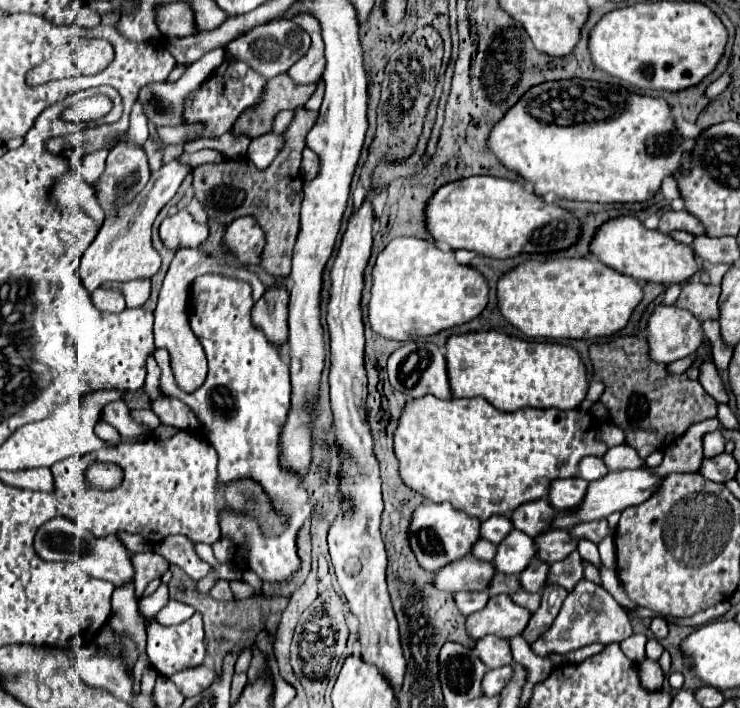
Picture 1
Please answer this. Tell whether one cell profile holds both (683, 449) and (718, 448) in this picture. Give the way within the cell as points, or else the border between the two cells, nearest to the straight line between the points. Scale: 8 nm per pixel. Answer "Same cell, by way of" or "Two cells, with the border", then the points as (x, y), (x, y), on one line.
Two cells, with the border (705, 457), (703, 453), (704, 436), (706, 434), (709, 434), (710, 432), (719, 430), (721, 428)

